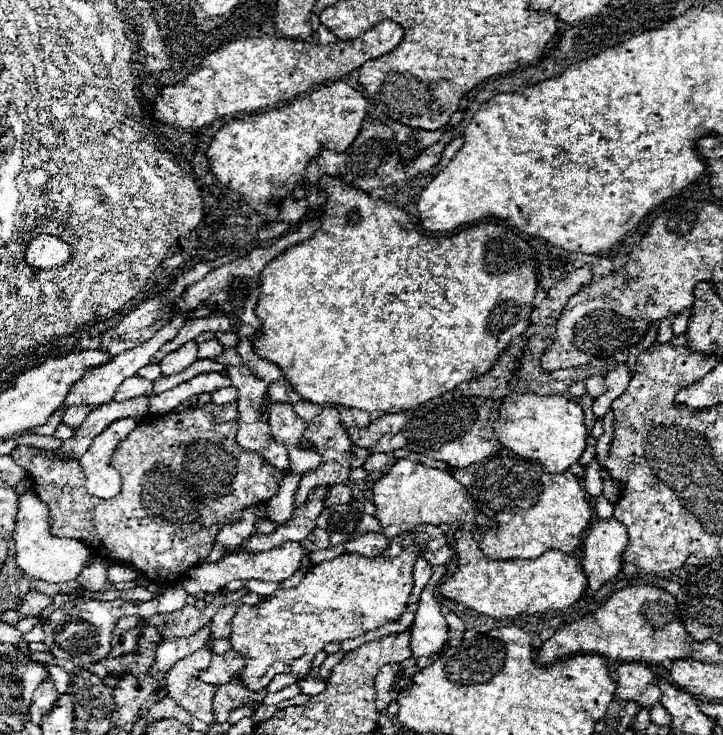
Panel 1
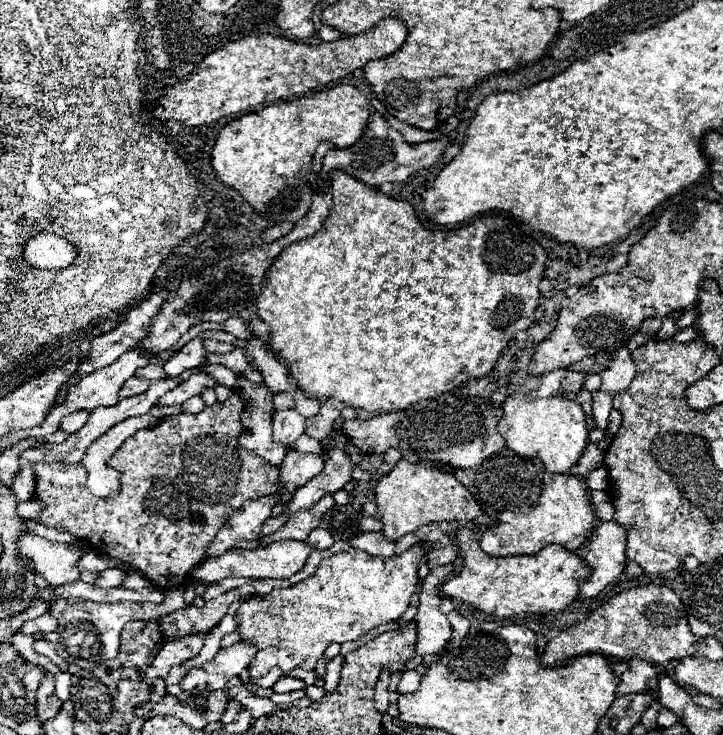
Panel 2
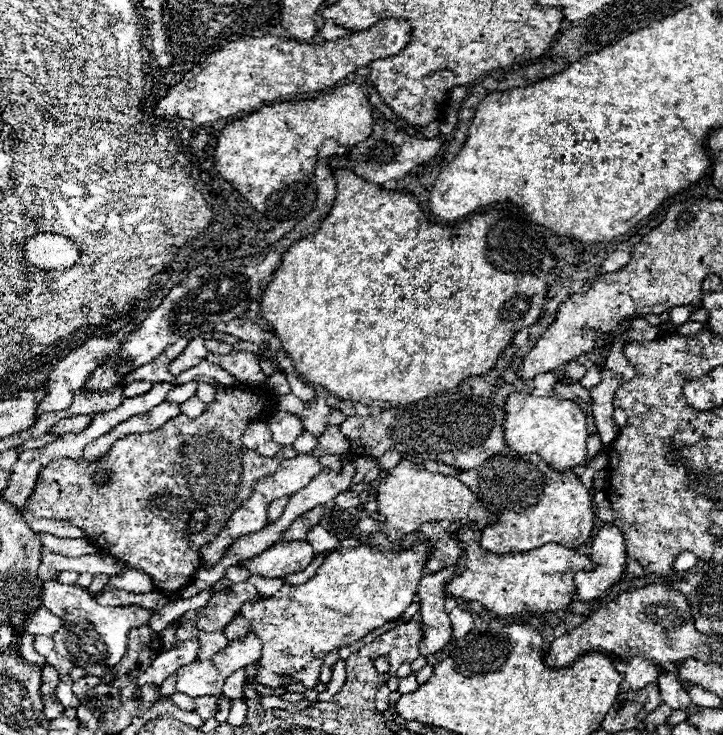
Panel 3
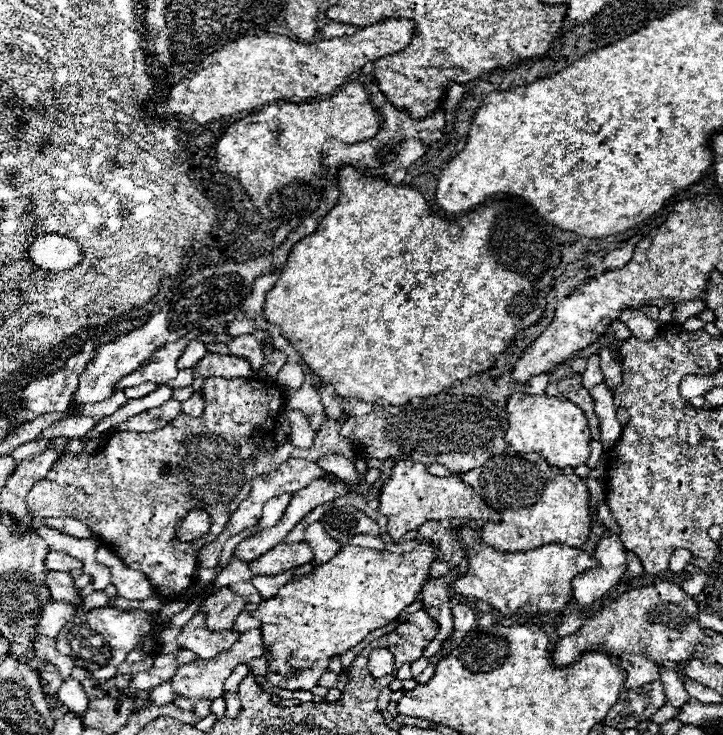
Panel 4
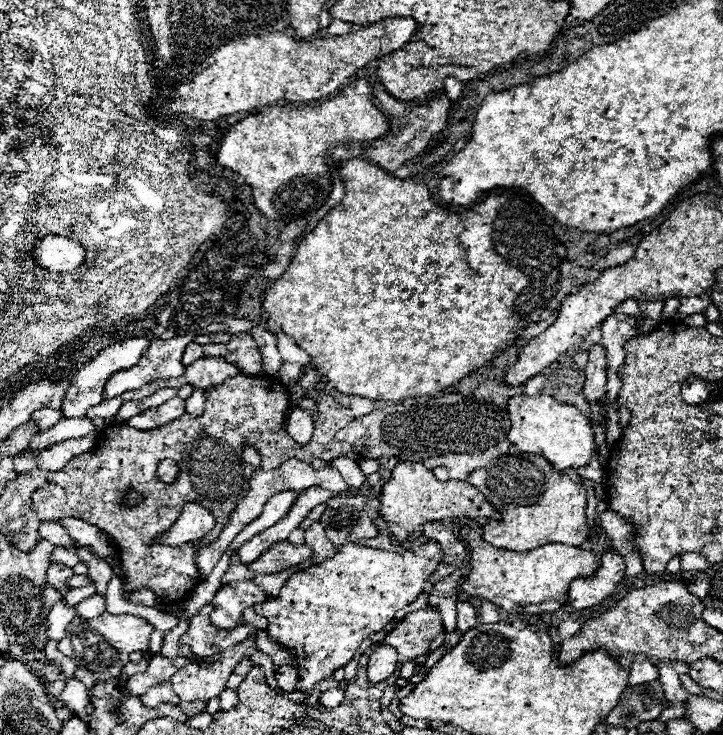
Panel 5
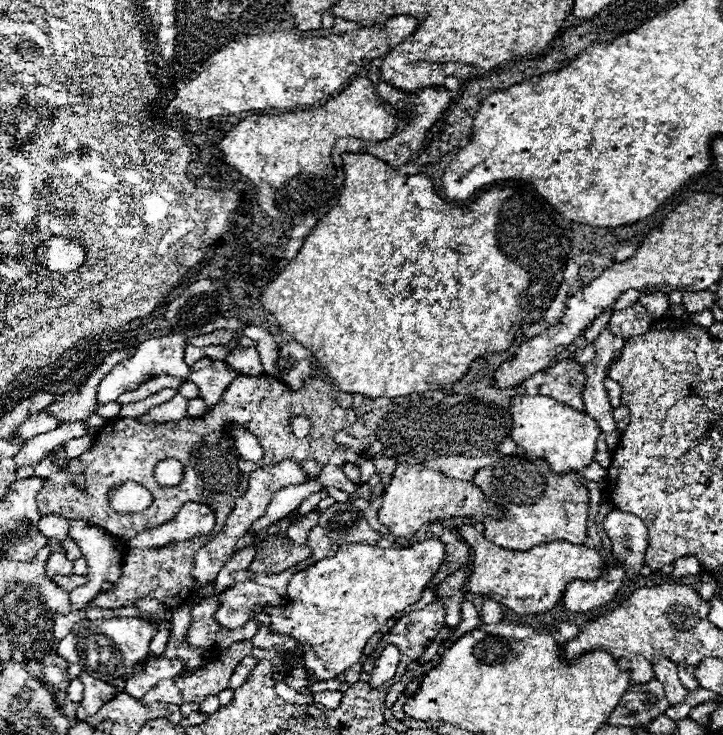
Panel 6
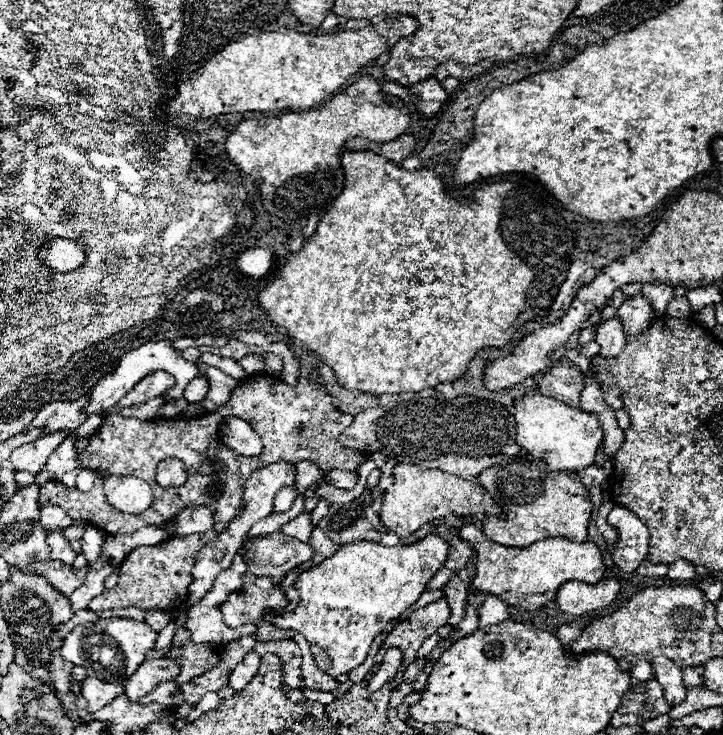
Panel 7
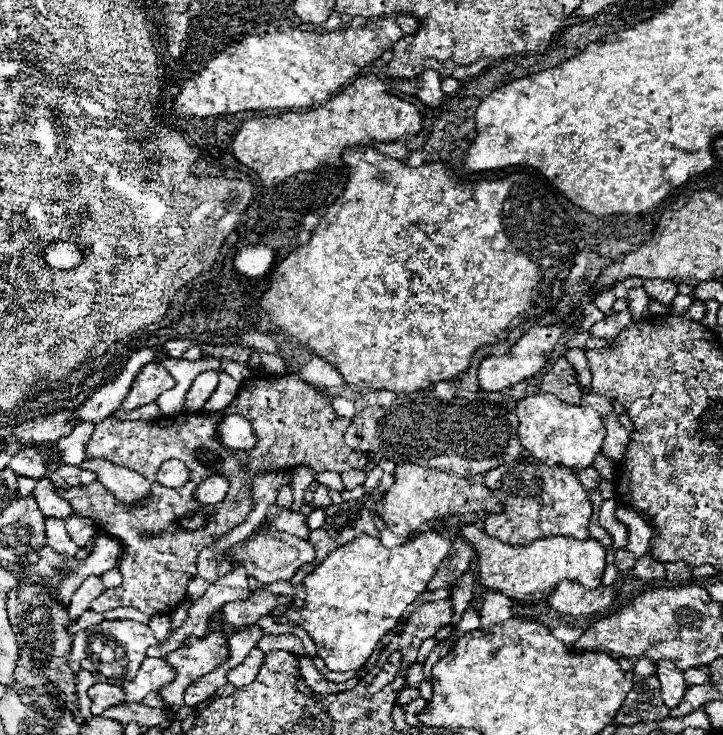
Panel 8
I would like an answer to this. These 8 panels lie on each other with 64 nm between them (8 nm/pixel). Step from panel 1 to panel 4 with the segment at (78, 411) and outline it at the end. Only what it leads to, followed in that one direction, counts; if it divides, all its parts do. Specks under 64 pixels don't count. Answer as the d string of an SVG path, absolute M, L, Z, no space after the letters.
M72 416L72 418L66 418L66 420L60 420L52 426L48 426L40 436L42 438L56 438L56 436L68 436L68 438L80 438L84 436L90 428L94 426L94 420L92 418L86 418L86 416Z

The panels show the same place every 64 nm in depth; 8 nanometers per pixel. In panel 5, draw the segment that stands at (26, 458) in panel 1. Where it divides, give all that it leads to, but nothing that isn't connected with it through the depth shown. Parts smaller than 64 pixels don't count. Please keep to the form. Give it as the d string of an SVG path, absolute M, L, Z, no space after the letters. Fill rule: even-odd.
M238 374L206 390L206 410L202 416L194 418L184 414L154 430L126 428L126 424L104 428L90 452L70 458L62 470L48 474L46 482L32 492L32 508L40 520L80 518L96 526L114 542L128 578L126 590L146 586L162 604L176 604L198 584L196 552L218 538L230 512L248 492L248 480L256 466L240 458L246 446L258 450L262 456L260 468L264 470L274 470L290 458L312 462L316 458L332 460L346 456L358 460L350 444L336 440L336 432L354 420L352 410L340 406L330 394L322 396L324 382L310 392L318 402L320 418L316 420L312 440L304 446L296 444L286 432L286 414L292 408L286 388L272 376ZM166 458L178 464L178 478L172 484L164 484L156 476L158 464ZM126 490L138 492L144 502L134 508L122 506L122 494ZM188 502L208 508L216 520L216 528L194 542L178 546L156 544L154 540L172 528Z

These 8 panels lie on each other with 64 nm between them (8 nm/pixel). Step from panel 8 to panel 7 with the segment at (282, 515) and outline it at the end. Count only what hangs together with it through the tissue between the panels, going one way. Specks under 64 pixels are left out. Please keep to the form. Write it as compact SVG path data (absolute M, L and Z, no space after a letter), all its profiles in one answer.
M300 514L300 516L294 518L292 522L284 524L280 530L282 530L286 536L292 536L292 538L296 538L296 540L300 540L300 542L308 542L310 532L314 530L314 526L312 526L312 522L310 522L310 514Z

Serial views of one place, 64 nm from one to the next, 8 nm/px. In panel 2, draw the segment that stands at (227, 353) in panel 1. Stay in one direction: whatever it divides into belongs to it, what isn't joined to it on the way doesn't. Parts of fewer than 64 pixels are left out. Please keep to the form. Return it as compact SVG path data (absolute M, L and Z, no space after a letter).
M234 348L228 354L208 354L208 362L210 364L222 364L222 366L234 370L234 372L240 372L240 374L244 374L252 382L262 382L262 376L248 366L242 348Z

